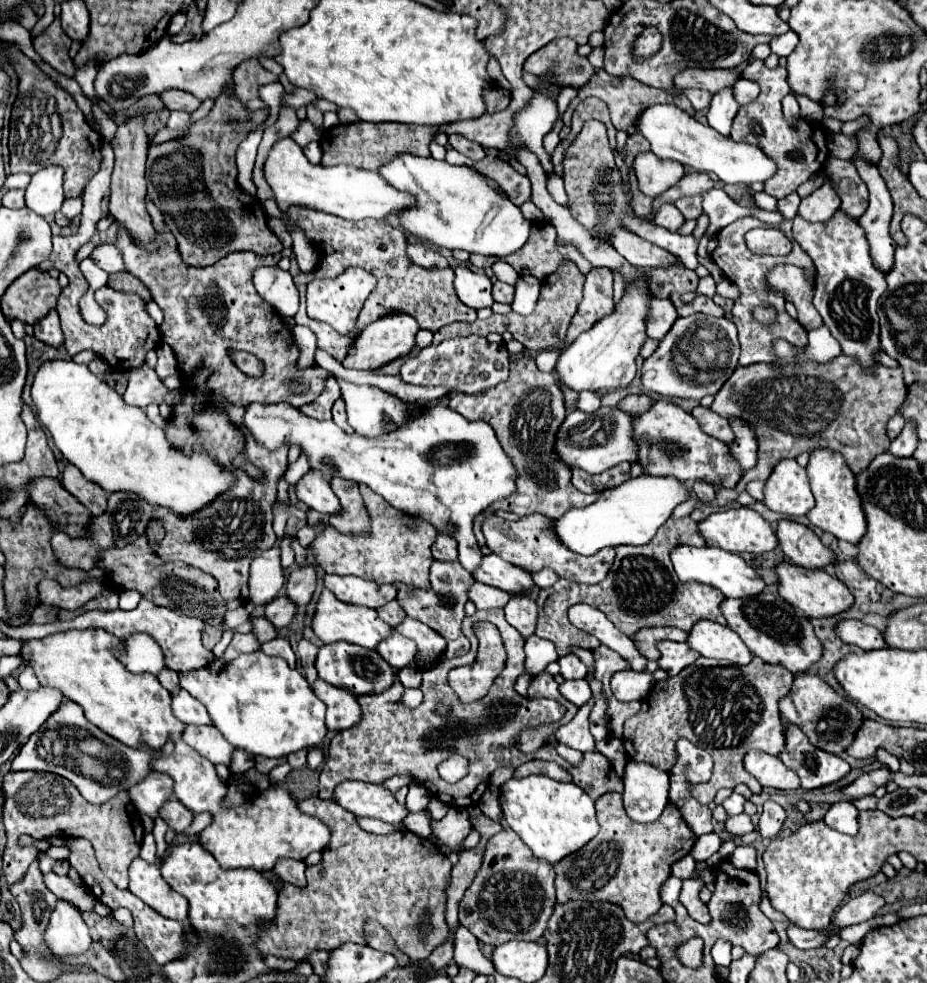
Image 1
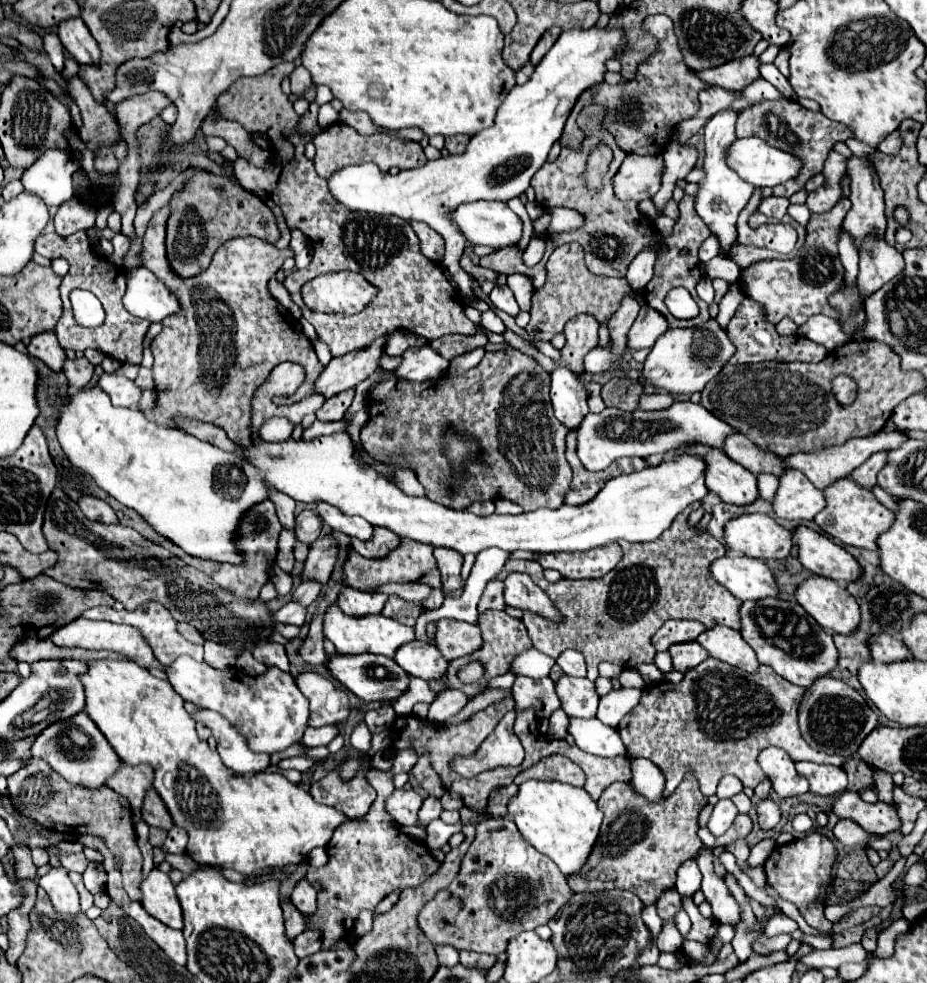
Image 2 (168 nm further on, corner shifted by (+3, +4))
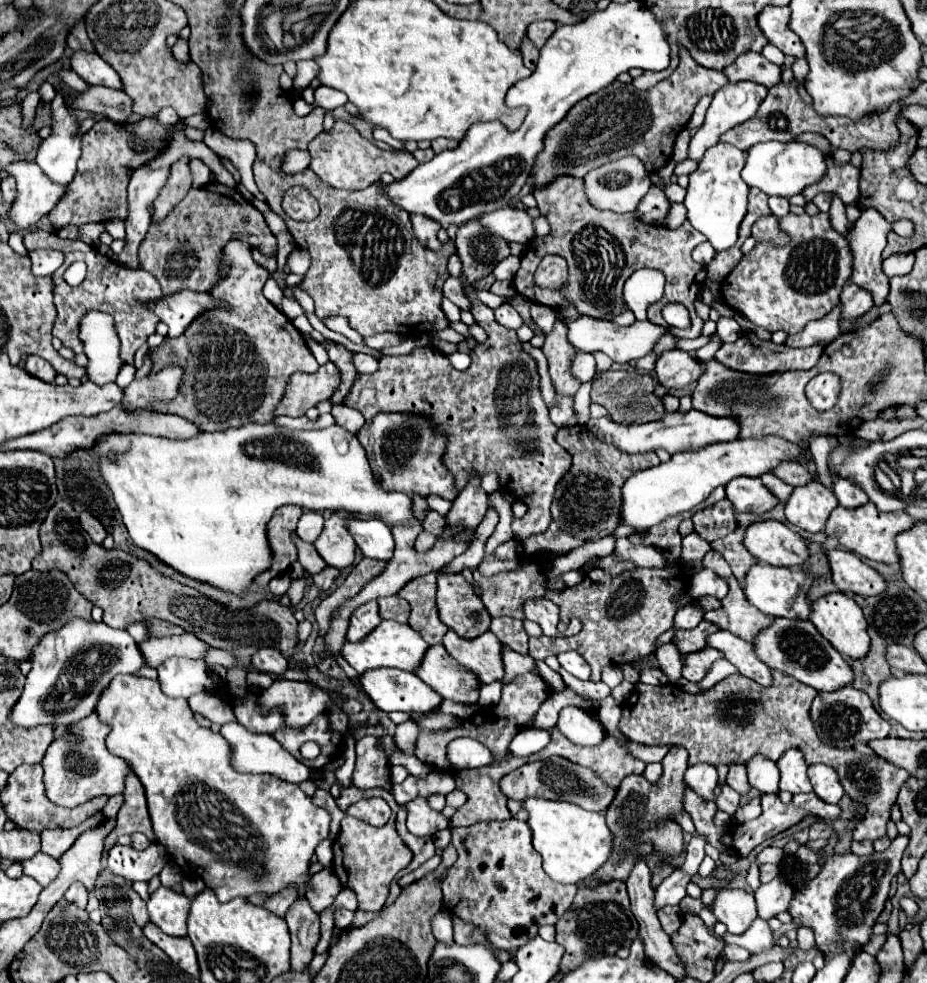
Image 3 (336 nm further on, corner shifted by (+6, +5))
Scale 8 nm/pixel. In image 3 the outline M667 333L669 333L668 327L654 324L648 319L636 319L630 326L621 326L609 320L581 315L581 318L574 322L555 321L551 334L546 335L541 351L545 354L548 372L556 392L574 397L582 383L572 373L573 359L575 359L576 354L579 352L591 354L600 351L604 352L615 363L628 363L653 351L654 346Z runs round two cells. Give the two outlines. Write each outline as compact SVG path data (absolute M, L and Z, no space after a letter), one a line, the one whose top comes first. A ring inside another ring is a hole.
M581 315L581 318L574 322L565 322L568 329L569 342L582 354L591 354L596 351L604 352L613 362L623 364L631 360L638 360L648 352L654 350L654 346L659 343L669 333L668 327L654 324L648 319L636 319L630 326L614 324L609 320L601 320L590 316Z
M555 321L551 334L546 335L541 351L545 354L548 372L556 392L574 397L582 383L572 373L573 359L579 352L569 342L564 321Z

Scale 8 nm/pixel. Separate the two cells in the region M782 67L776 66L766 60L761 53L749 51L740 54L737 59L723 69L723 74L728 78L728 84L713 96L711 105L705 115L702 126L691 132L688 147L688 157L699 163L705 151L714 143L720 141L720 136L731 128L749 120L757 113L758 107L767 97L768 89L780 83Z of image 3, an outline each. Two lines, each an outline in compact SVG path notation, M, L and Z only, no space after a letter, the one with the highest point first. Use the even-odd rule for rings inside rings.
M749 51L726 66L723 74L728 82L751 81L769 89L780 83L781 70L782 67L772 64L761 53Z
M739 81L728 82L723 88L713 96L711 105L705 115L705 122L702 126L691 132L692 138L690 138L688 147L688 157L691 160L699 163L703 158L705 151L709 147L714 146L714 143L720 141L720 136L725 134L731 128L749 120L757 113L758 107L763 100L767 97L768 88L760 84L756 84L751 81Z

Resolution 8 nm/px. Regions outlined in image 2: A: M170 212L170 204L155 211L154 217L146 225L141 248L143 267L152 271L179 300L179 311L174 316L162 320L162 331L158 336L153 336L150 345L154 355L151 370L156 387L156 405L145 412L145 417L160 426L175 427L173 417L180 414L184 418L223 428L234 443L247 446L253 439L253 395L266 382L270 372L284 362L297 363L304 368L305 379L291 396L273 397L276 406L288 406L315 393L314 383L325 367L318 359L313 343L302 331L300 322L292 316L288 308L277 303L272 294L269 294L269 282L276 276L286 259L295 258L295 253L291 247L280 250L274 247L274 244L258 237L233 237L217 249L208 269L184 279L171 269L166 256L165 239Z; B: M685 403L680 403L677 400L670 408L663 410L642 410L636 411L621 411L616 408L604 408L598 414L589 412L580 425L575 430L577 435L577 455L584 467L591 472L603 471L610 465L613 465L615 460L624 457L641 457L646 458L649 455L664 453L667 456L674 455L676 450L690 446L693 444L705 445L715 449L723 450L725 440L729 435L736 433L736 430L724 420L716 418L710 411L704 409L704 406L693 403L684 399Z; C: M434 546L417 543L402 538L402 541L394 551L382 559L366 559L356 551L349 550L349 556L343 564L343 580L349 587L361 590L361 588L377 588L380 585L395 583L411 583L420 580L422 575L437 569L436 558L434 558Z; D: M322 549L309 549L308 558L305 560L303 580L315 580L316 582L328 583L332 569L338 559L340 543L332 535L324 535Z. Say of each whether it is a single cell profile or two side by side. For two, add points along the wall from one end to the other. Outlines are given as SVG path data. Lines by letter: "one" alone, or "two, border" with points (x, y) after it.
A: one
B: one
C: one
D: one

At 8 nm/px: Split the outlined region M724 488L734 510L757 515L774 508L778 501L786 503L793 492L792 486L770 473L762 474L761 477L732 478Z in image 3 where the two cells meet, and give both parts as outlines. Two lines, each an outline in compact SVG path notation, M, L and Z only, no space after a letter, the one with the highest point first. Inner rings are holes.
M765 473L762 474L760 480L765 486L769 493L773 494L774 498L778 498L778 501L786 503L789 499L791 492L793 492L793 487L789 484L785 484L780 478L777 478L774 474Z
M760 477L732 478L724 488L727 500L738 512L760 515L778 504L778 498L765 489Z

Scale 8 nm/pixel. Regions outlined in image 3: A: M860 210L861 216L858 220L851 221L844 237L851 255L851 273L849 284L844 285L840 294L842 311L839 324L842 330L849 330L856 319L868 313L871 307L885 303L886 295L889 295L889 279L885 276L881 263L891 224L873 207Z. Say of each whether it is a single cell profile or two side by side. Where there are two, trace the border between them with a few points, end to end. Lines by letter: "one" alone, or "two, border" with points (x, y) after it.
A: two, border (849, 284), (857, 284), (864, 287), (872, 295), (875, 305)

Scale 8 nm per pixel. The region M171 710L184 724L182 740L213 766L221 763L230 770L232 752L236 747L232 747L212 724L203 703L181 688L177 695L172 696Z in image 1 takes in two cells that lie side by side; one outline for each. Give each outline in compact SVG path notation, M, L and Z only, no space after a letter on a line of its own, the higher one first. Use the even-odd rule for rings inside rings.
M180 689L177 695L172 696L171 710L173 715L183 724L209 725L212 724L209 712L199 699L188 694L187 690Z
M184 724L182 740L213 766L221 763L230 770L232 752L235 752L236 747L224 739L215 725Z

